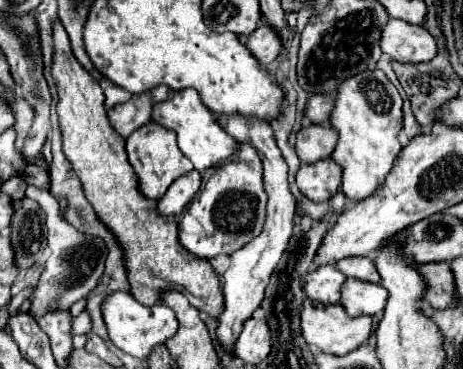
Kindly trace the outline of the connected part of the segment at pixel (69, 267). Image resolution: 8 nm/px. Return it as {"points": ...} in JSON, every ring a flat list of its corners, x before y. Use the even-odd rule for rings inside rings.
{"points":[[29,185,25,195,33,201,37,201,43,211,47,213,47,229,49,229,49,259,45,263,45,271,39,279,39,285,33,293,31,299,31,313,35,317,45,315,49,309,69,309,75,301,83,299,85,295,89,295,89,291,95,289,101,273,103,273,103,263,107,259,107,247,103,243,103,239,93,237,93,235,83,235,81,231,75,231,75,227,71,227,65,219,61,219,59,215,59,203,53,195,49,195,47,191]]}

